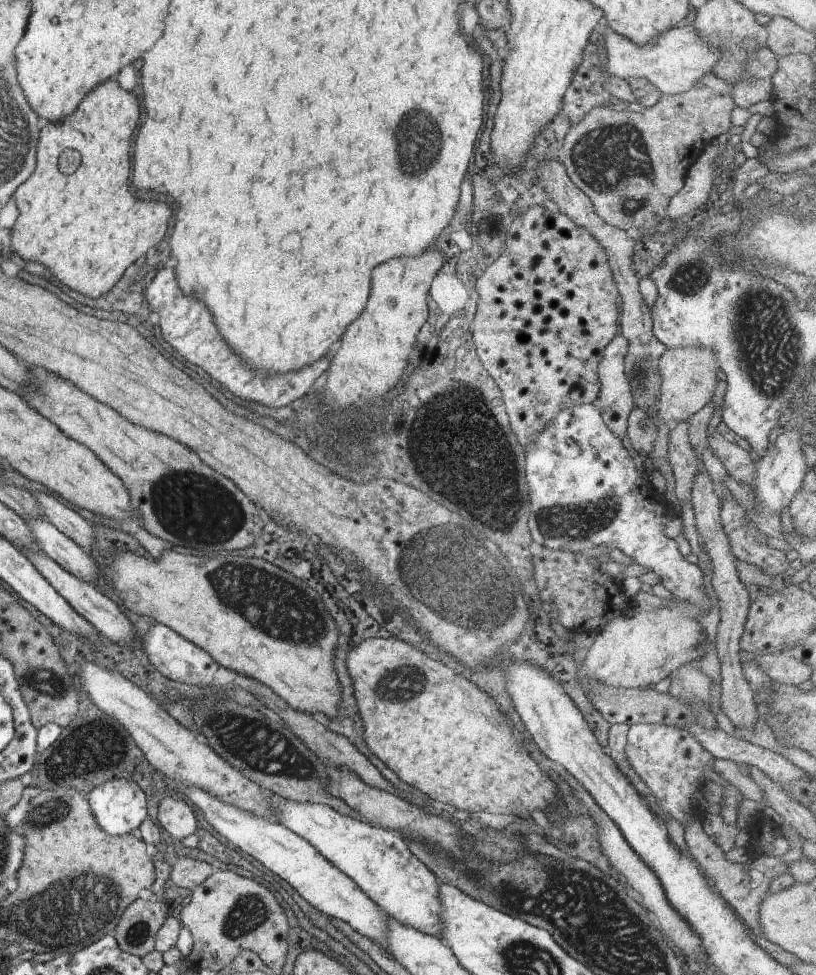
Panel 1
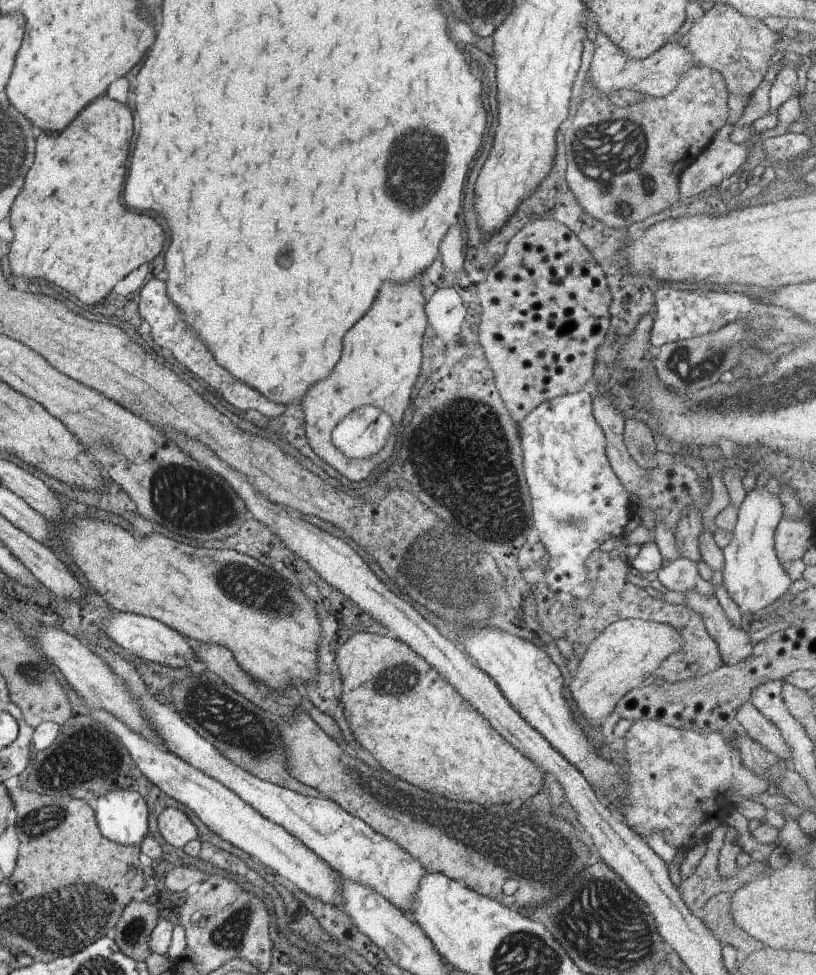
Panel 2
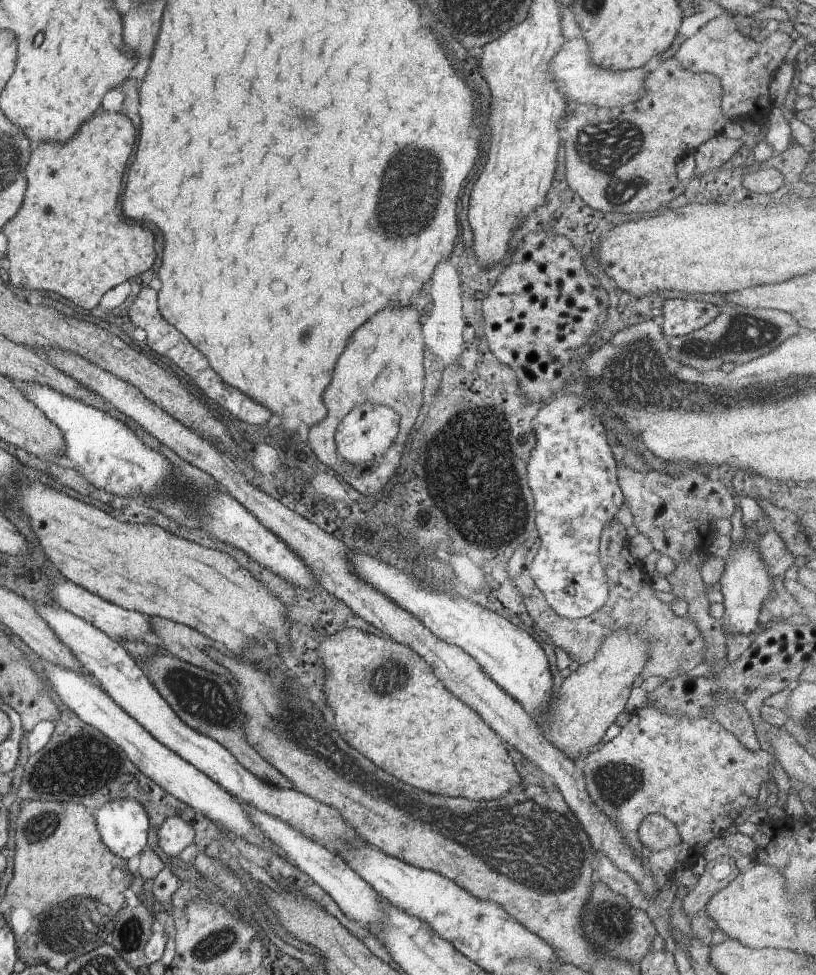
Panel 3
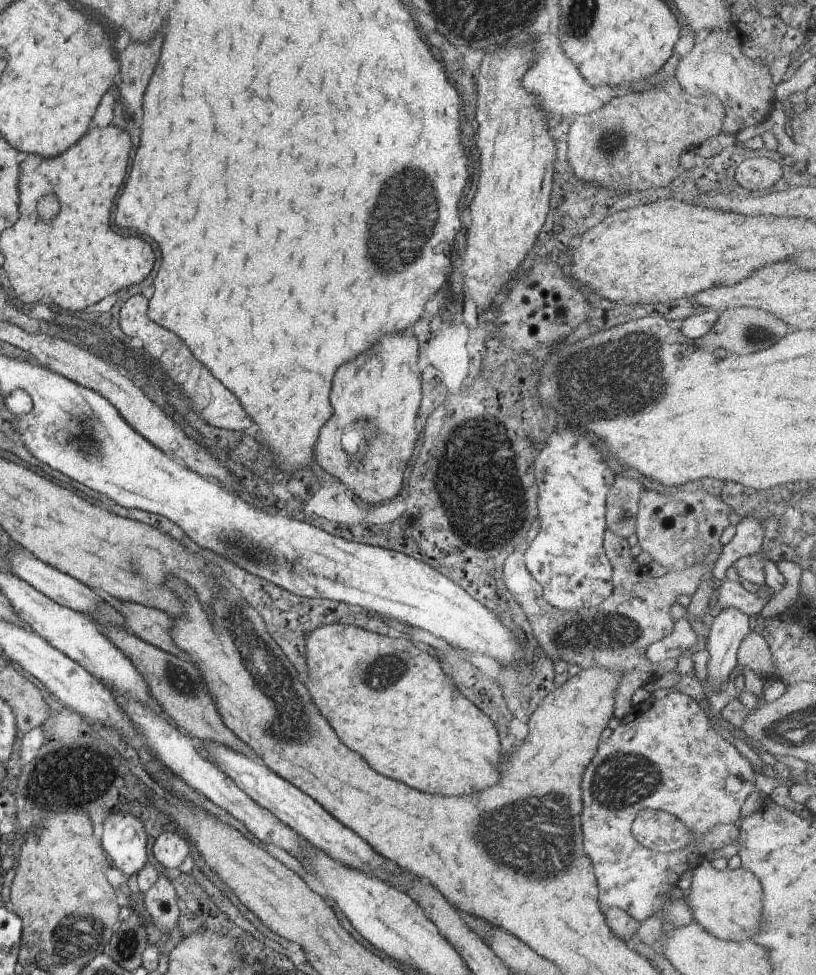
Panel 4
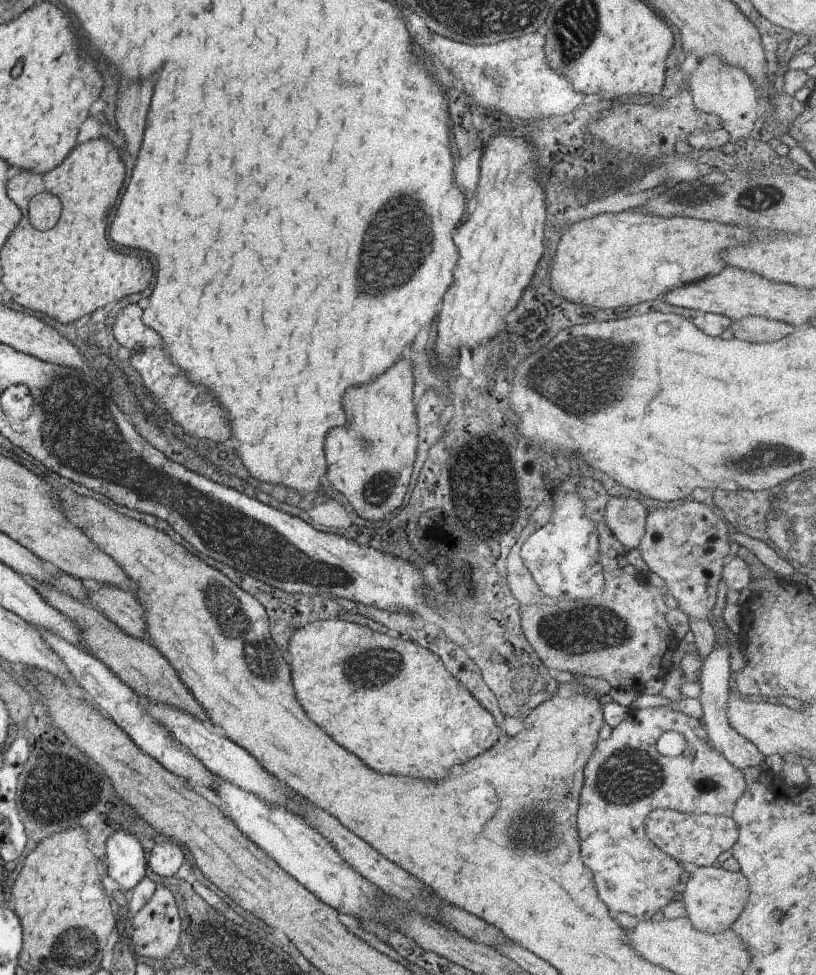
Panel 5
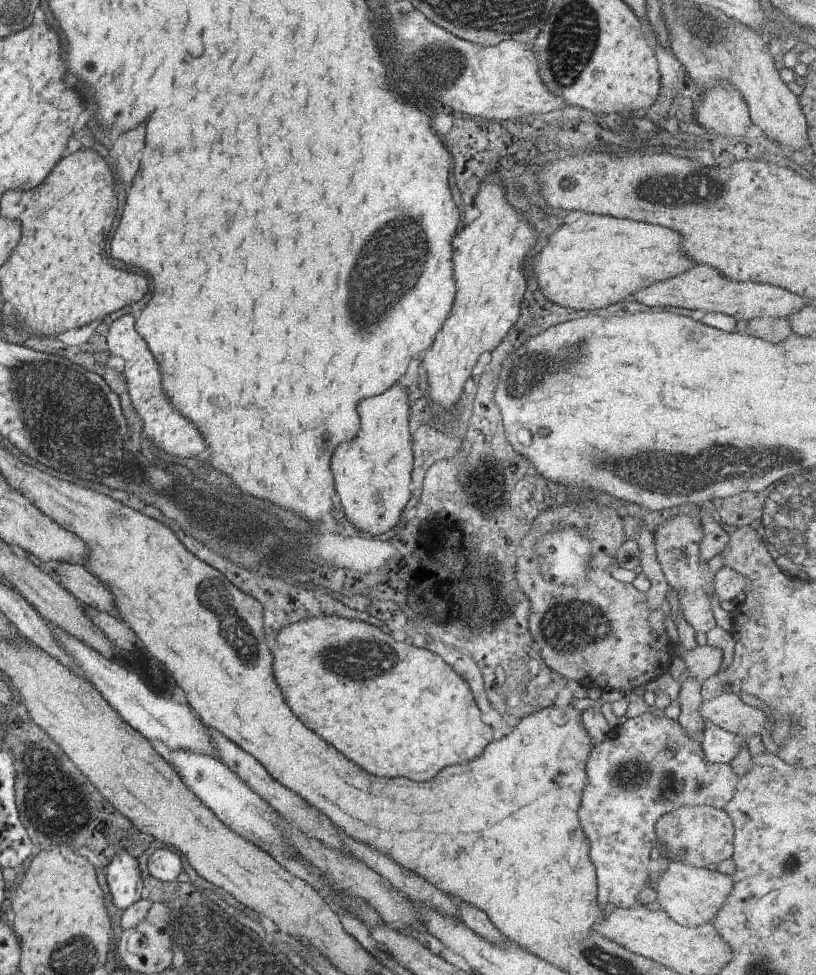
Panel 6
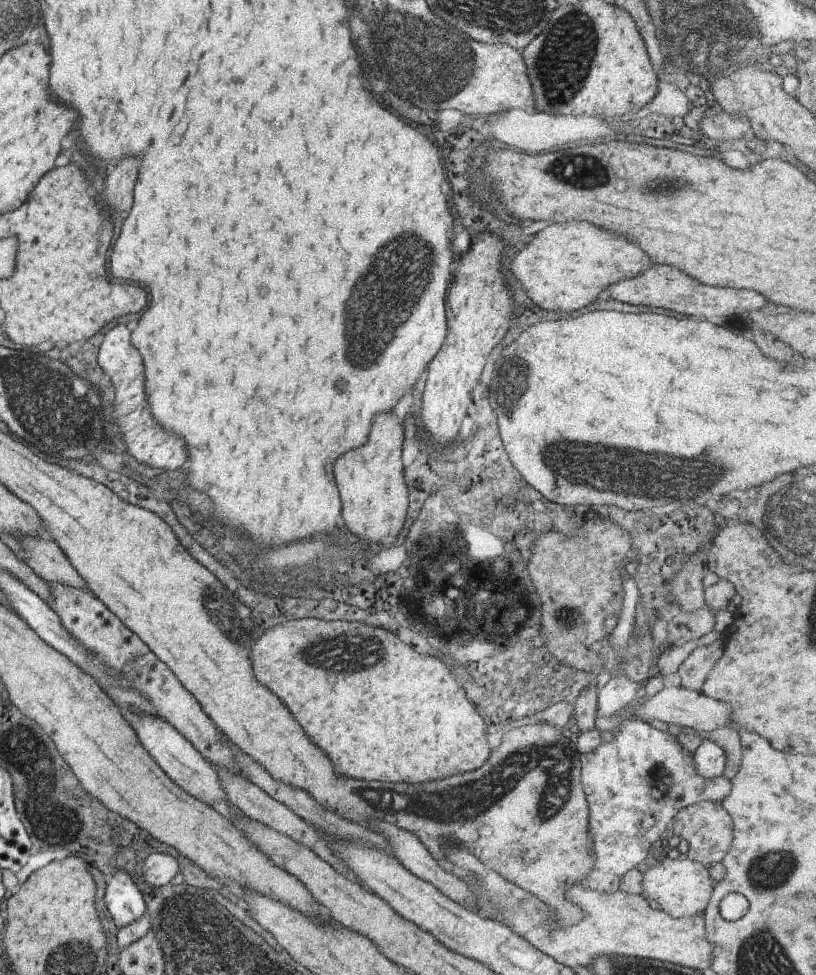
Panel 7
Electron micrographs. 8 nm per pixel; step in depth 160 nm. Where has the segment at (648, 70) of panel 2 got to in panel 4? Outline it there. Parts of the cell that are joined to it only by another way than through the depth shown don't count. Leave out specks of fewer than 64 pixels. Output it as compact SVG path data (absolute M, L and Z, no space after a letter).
M544 31L542 36L530 34L530 40L535 46L535 62L524 75L522 84L527 91L539 98L539 104L548 112L562 112L562 114L590 114L594 110L600 110L615 95L622 92L620 87L612 85L591 85L578 70L574 61L567 56L562 44L558 42L558 36Z

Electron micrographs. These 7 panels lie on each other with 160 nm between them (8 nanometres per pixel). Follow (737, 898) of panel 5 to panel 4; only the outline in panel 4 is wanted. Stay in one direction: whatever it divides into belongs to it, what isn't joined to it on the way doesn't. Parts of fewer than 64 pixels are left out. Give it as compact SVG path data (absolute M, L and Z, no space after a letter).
M705 858L693 869L687 886L691 889L693 915L697 922L716 938L725 941L746 940L750 932L758 928L762 920L763 886L751 870L740 867L736 870L719 871Z

